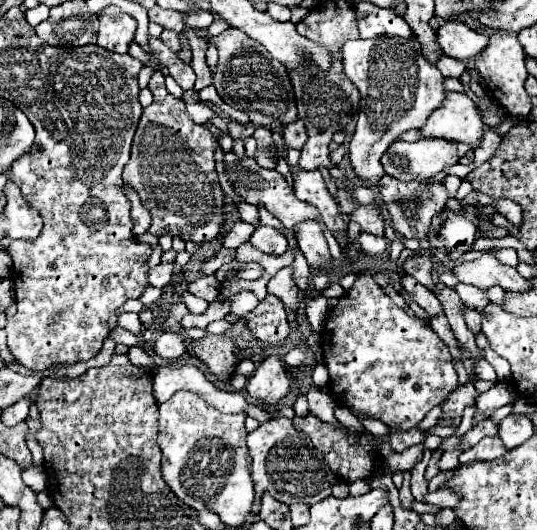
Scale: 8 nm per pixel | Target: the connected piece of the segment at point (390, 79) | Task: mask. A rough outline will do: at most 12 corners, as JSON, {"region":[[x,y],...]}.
{"region":[[349,40],[361,92],[349,160],[365,186],[381,156],[443,102],[421,44]]}

